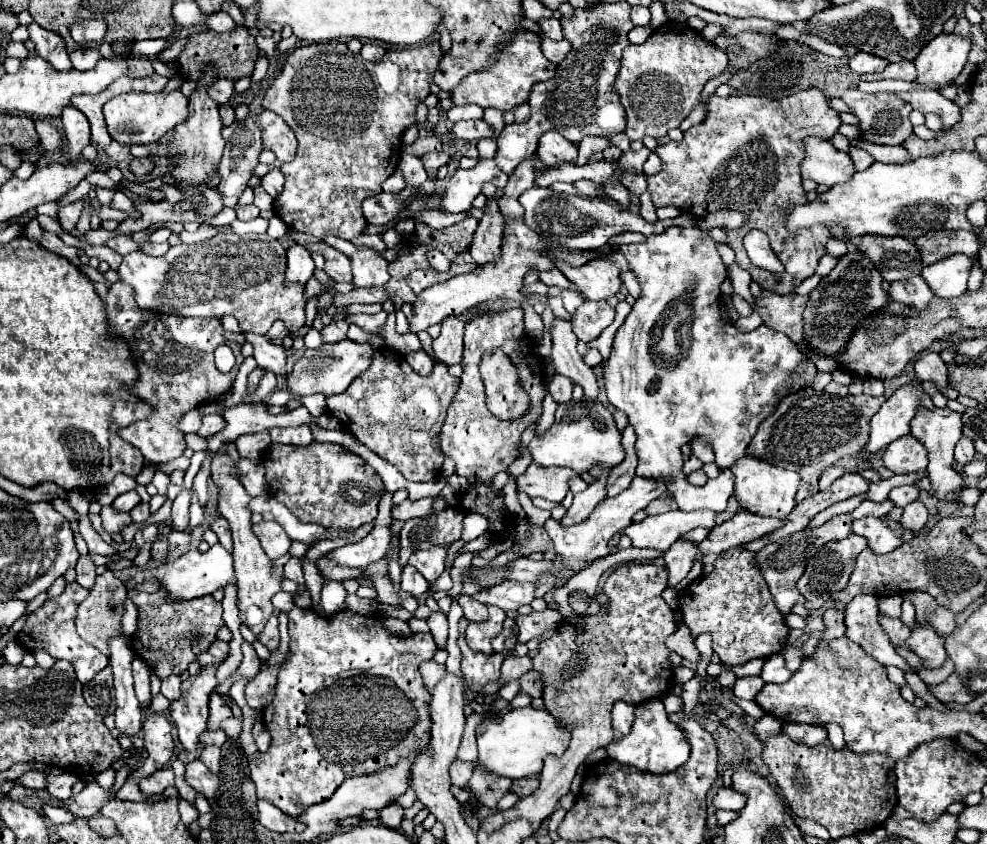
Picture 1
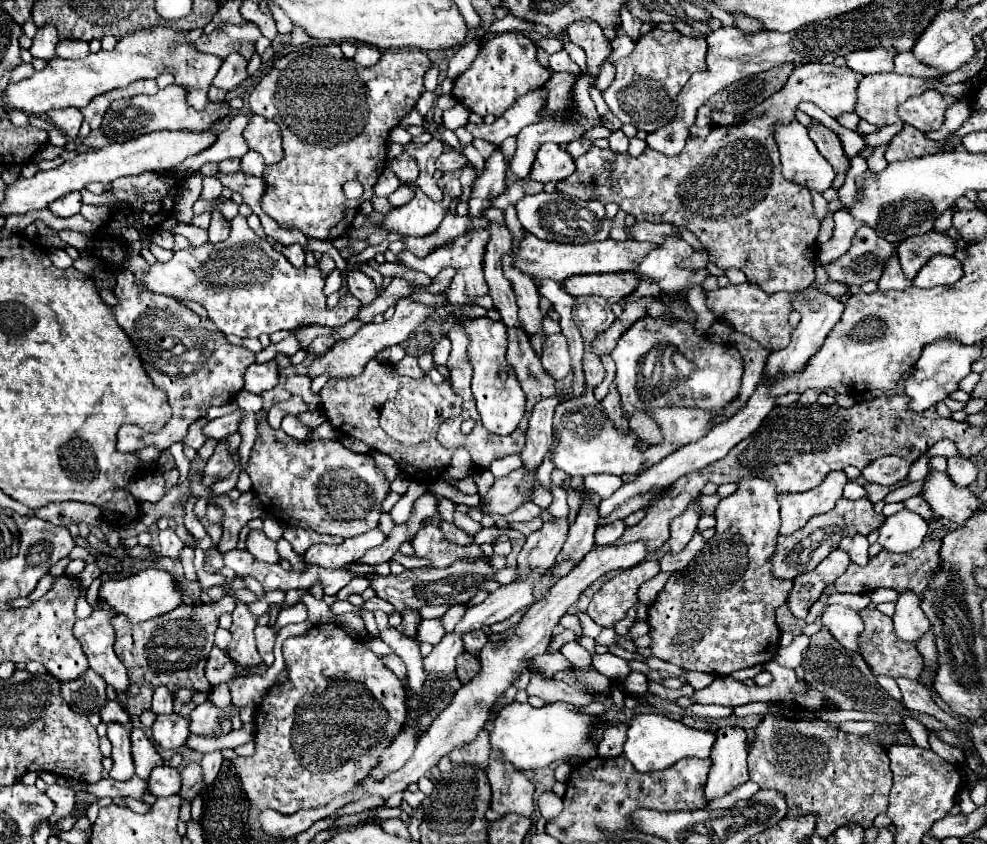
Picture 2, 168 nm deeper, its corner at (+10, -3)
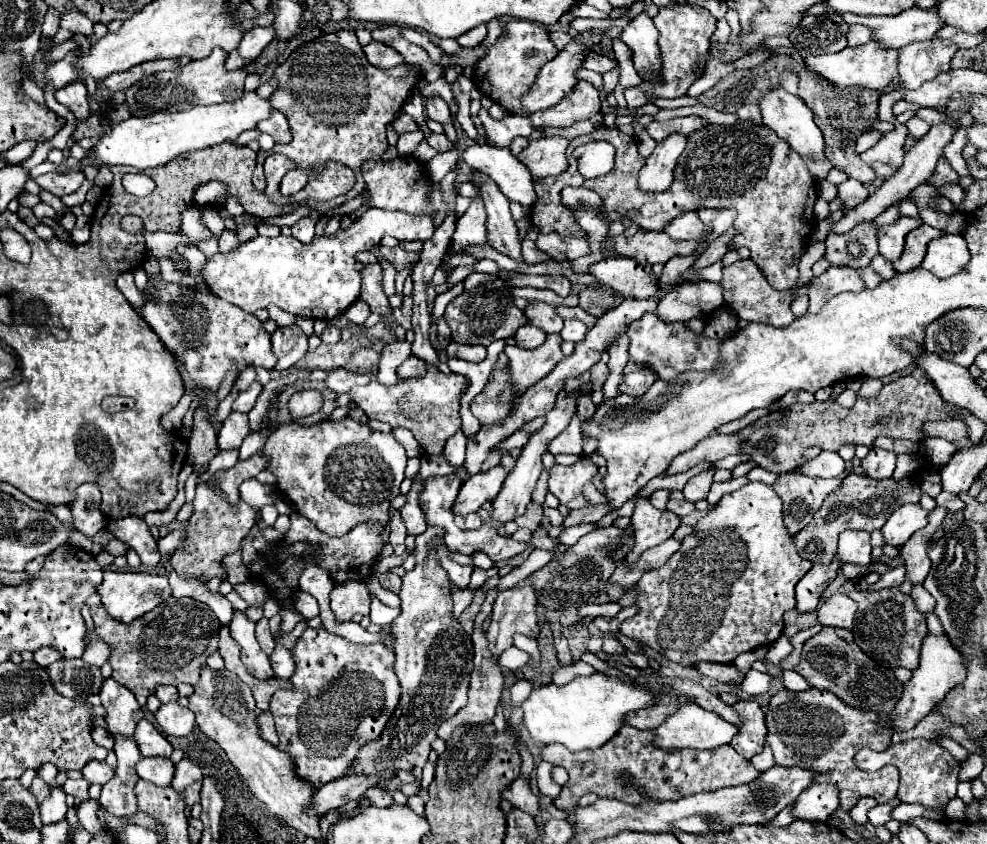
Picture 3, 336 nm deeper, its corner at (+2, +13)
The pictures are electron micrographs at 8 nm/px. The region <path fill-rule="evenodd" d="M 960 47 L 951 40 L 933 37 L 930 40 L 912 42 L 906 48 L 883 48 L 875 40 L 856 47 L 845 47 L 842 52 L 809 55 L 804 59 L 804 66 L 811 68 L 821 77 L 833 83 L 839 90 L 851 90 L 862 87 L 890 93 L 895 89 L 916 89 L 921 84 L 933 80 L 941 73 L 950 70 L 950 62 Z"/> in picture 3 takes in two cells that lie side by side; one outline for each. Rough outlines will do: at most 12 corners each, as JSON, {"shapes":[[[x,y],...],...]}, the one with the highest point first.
{"shapes":[[[933,37],[901,48],[898,84],[916,89],[950,70],[960,47]],[[875,40],[809,55],[804,66],[839,90],[898,84],[900,49]]]}

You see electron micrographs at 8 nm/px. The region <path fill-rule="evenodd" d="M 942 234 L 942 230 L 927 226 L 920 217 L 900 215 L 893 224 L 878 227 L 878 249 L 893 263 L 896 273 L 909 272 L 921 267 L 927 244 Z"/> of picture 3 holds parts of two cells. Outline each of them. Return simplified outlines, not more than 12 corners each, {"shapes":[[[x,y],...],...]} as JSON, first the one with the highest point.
{"shapes":[[[900,215],[878,227],[880,254],[896,263],[920,217]],[[925,223],[907,233],[896,273],[921,267],[927,244],[944,234]]]}

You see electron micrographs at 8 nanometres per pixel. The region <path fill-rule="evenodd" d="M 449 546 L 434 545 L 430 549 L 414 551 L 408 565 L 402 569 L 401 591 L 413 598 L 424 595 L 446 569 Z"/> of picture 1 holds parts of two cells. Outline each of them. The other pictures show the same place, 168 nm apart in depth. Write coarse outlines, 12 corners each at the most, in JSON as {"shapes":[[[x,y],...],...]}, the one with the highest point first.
{"shapes":[[[449,546],[414,551],[408,564],[432,584],[446,569]],[[405,565],[400,585],[404,594],[418,598],[429,582],[415,567]]]}

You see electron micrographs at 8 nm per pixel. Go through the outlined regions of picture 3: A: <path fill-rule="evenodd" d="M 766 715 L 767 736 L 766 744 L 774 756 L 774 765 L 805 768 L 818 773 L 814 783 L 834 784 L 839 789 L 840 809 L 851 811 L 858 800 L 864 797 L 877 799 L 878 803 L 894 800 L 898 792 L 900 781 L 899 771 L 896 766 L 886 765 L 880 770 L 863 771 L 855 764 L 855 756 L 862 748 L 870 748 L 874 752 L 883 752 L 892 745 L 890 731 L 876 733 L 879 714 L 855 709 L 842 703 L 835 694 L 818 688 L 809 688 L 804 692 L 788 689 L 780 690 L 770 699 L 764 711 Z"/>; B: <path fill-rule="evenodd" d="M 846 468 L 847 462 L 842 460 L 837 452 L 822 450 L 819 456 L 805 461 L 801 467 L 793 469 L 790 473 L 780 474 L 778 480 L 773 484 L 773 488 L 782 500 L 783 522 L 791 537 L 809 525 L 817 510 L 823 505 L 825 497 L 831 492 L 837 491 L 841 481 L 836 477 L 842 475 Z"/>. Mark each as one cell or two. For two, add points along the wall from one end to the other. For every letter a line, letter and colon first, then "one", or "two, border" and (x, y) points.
A: one
B: two, border (791, 472), (800, 472), (809, 476), (835, 477)

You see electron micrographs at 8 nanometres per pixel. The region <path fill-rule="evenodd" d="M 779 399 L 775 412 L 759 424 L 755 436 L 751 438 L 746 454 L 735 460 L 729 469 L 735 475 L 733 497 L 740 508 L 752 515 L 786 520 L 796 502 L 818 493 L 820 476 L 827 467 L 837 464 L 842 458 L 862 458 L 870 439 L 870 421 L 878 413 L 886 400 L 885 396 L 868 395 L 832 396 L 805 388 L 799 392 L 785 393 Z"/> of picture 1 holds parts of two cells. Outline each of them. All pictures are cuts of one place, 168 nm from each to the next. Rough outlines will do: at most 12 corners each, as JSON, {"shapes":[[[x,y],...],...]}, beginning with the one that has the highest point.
{"shapes":[[[785,393],[748,457],[818,493],[842,458],[862,458],[885,396]],[[744,454],[729,469],[752,515],[786,520],[800,475]]]}

